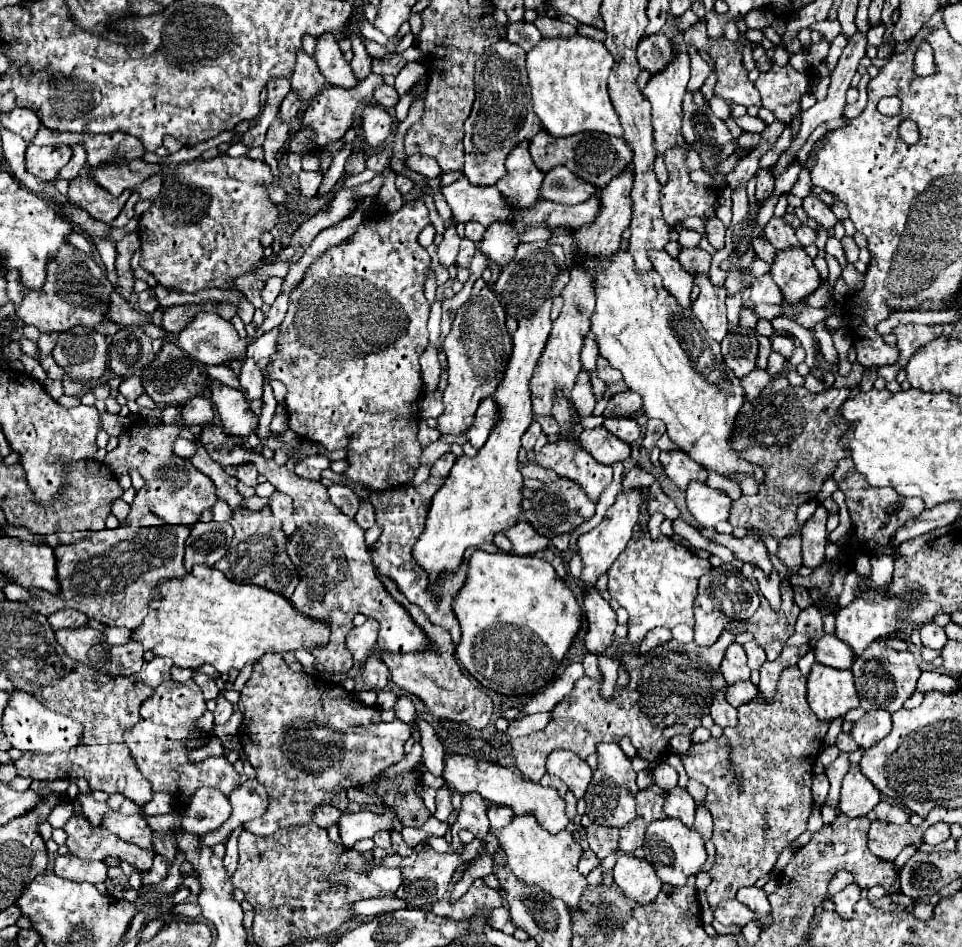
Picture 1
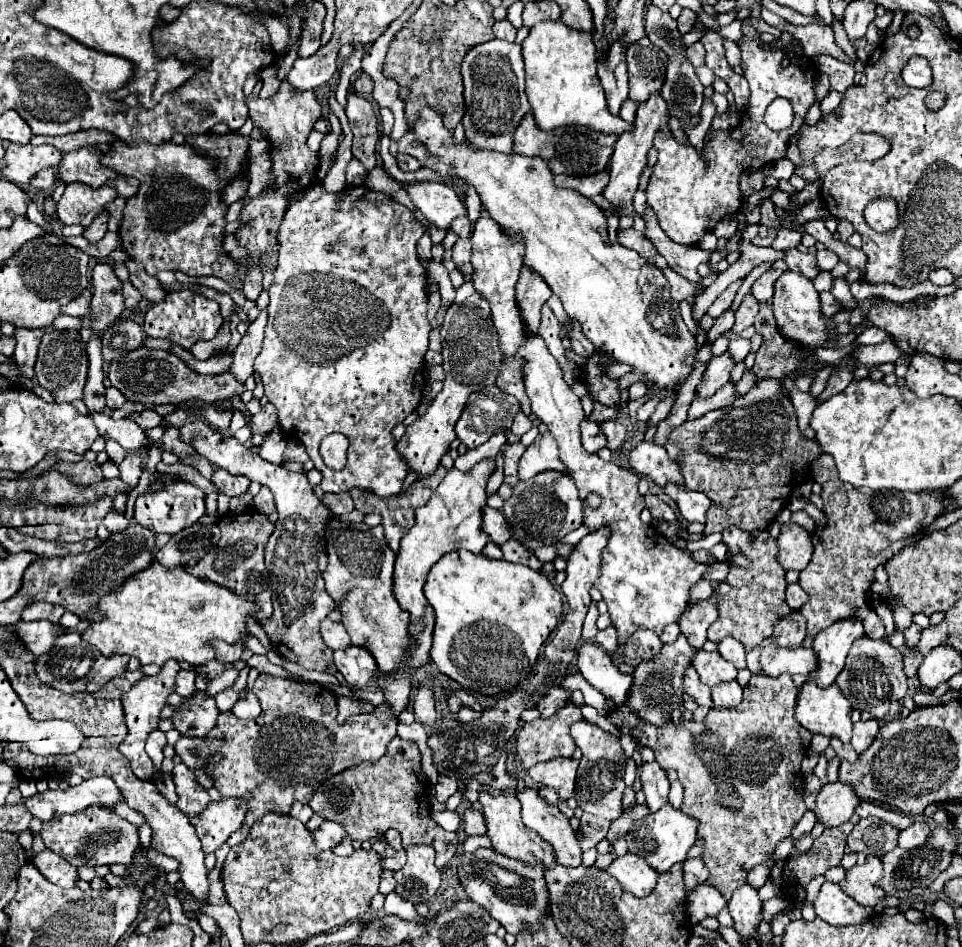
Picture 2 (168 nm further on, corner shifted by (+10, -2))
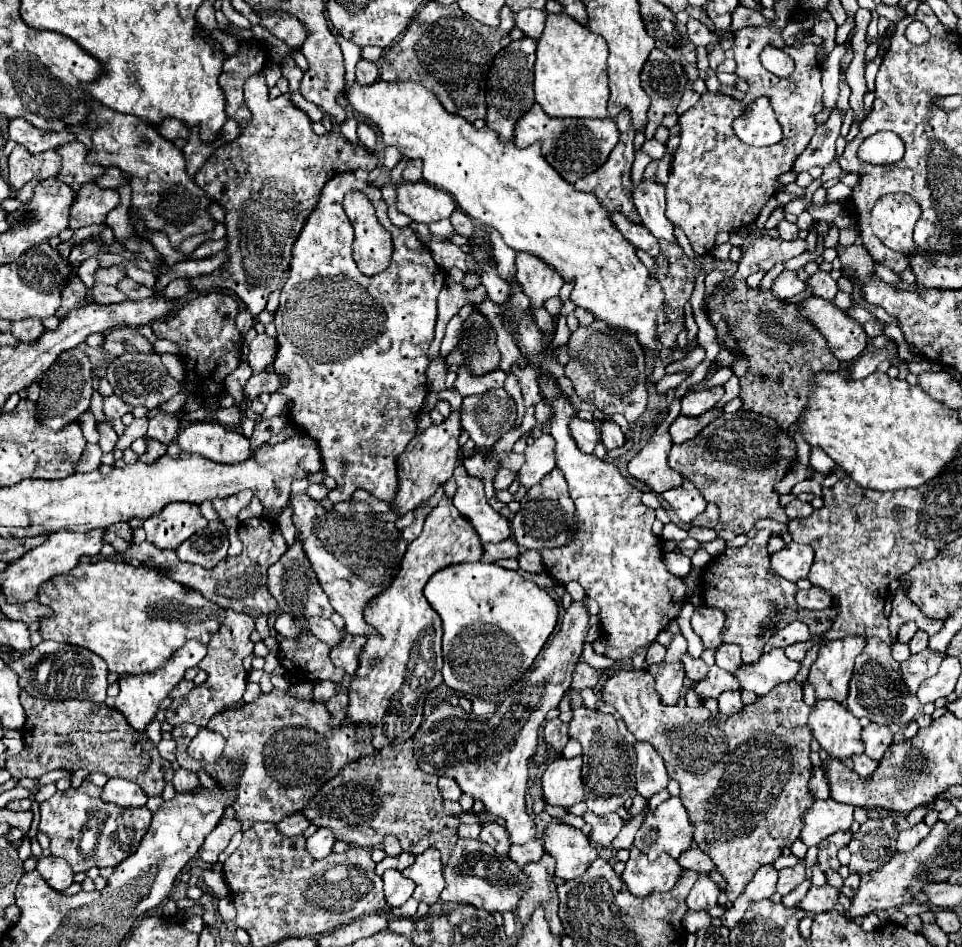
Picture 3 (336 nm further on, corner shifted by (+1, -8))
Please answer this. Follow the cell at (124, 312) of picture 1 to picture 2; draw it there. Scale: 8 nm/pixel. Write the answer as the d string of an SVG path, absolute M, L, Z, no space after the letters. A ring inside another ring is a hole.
M86 289L78 299L74 299L74 303L62 307L62 313L76 315L76 317L90 317L90 299L92 299L92 293Z

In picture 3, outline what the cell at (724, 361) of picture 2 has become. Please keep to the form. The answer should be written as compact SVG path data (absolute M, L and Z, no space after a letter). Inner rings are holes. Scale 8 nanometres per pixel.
M713 387L701 393L685 393L681 399L681 415L687 417L701 417L703 413L707 413L709 409L715 407L715 403L721 399L723 395L723 387Z

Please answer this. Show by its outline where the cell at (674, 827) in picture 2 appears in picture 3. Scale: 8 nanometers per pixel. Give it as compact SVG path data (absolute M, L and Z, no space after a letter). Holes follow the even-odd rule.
M669 797L651 811L635 835L635 847L647 857L667 853L673 859L679 859L691 843L691 823L679 797Z

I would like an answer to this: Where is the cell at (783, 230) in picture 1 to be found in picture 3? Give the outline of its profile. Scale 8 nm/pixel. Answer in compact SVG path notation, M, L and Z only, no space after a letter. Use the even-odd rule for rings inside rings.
M817 271L815 275L811 275L811 279L807 281L809 287L813 287L813 295L823 297L827 301L833 301L837 295L837 283L831 279L831 275L827 271Z

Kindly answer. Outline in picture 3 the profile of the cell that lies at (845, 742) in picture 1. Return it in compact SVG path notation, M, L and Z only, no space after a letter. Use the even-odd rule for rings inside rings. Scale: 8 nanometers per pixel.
M863 753L863 755L855 755L855 757L853 757L853 765L855 765L853 769L855 769L857 775L869 777L869 775L877 769L879 761L873 761L873 759L869 759L869 757Z

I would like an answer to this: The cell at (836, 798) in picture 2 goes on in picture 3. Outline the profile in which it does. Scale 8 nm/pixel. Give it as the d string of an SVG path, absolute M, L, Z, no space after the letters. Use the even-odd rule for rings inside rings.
M815 799L813 805L803 813L803 829L799 839L811 847L819 845L825 837L847 831L853 823L853 805L843 805L831 799Z

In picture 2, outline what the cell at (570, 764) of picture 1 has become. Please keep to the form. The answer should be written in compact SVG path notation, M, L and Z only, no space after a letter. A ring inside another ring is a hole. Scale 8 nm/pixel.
M554 757L550 761L534 765L528 773L538 785L546 785L558 791L566 801L574 795L578 761L574 757Z

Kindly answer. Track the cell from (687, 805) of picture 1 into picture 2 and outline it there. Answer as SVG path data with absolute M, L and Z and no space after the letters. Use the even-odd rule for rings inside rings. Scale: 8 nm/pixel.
M656 761L642 763L638 777L642 781L642 791L646 793L646 805L650 807L650 811L656 811L656 809L662 809L664 805L668 805L670 783L666 779L664 769Z

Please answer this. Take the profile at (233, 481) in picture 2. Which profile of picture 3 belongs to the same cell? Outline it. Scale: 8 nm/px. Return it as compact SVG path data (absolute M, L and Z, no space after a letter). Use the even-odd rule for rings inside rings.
M245 489L245 491L239 491L239 493L231 495L231 497L225 497L223 501L215 499L211 505L213 505L213 509L217 511L219 519L225 521L225 519L237 517L237 513L239 513L243 507L247 507L251 499L253 499L253 493L251 493L249 489Z

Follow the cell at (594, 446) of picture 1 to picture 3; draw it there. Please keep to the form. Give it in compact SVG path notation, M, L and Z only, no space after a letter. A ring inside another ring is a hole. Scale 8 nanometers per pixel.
M571 417L569 429L571 429L571 437L575 439L577 447L583 453L593 453L595 443L599 441L599 429L591 421L581 421L579 417Z

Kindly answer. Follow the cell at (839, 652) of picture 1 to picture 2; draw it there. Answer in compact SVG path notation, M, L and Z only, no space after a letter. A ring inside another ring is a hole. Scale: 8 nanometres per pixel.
M764 645L762 655L760 655L760 665L762 665L762 673L770 677L778 677L782 673L812 675L814 671L818 671L818 655L812 647L810 649L806 647L782 649L780 647L778 649L772 645Z

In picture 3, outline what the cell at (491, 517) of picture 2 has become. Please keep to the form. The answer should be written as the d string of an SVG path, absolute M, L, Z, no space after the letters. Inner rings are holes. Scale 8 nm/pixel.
M457 461L453 479L457 483L453 505L459 513L463 513L465 519L469 519L469 523L475 527L475 533L479 533L479 539L483 543L499 543L511 537L509 521L487 503L481 479L471 477L461 461Z

